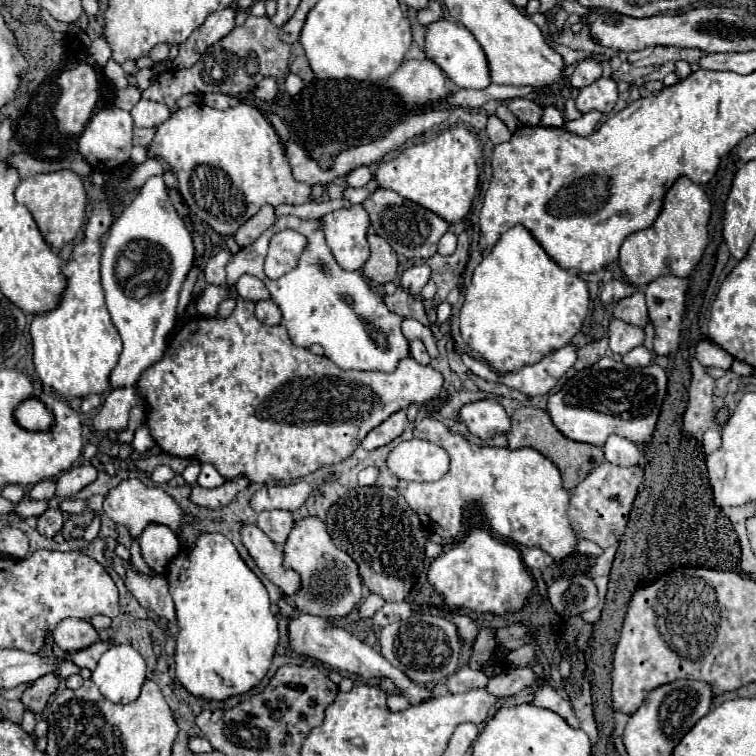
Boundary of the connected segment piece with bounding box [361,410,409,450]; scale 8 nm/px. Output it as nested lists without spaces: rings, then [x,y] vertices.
[[[399,410],[395,414],[391,414],[385,422],[381,422],[377,428],[373,428],[363,440],[361,440],[361,446],[365,450],[375,450],[375,448],[381,448],[385,444],[389,444],[391,440],[395,440],[397,436],[403,434],[403,430],[407,428],[407,414],[405,410]]]

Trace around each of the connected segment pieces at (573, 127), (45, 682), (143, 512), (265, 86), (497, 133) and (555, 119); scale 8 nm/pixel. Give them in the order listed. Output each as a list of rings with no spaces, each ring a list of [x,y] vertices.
[[[591,110],[587,114],[583,114],[579,120],[571,120],[565,124],[565,128],[573,134],[579,134],[579,136],[589,136],[593,130],[595,130],[595,124],[601,120],[601,112],[599,110]]]
[[[45,674],[31,688],[27,688],[23,692],[21,702],[25,704],[25,708],[29,712],[41,714],[43,708],[45,708],[45,704],[47,704],[47,700],[49,700],[49,696],[57,690],[57,684],[59,684],[59,680],[57,680],[55,674]]]
[[[127,478],[127,480],[123,480],[123,482],[119,482],[115,488],[111,488],[109,492],[107,492],[107,496],[105,496],[105,502],[103,502],[103,512],[105,512],[105,516],[109,516],[115,524],[123,524],[123,526],[127,526],[129,528],[129,532],[131,532],[131,536],[133,536],[133,546],[131,546],[131,564],[141,572],[141,574],[157,574],[155,570],[151,570],[145,562],[143,562],[143,558],[141,558],[141,554],[139,554],[139,544],[137,544],[137,538],[139,538],[139,534],[143,532],[143,528],[147,526],[147,524],[165,524],[165,526],[169,526],[173,532],[177,532],[179,530],[179,526],[181,526],[181,522],[183,522],[183,510],[179,508],[179,504],[167,494],[167,492],[163,492],[161,488],[157,488],[157,486],[145,486],[141,480],[137,480],[137,478]]]
[[[263,78],[259,82],[259,86],[255,88],[255,96],[261,98],[261,100],[267,100],[267,102],[271,102],[275,98],[275,94],[277,94],[277,82],[275,82],[275,78]]]
[[[495,114],[487,118],[487,128],[485,128],[485,132],[487,132],[487,136],[489,136],[489,140],[491,140],[493,144],[501,144],[501,142],[507,142],[507,140],[511,138],[511,132],[509,132],[509,128],[505,126],[505,122],[499,120]]]
[[[547,106],[543,110],[543,118],[541,118],[541,126],[555,126],[555,128],[561,128],[565,122],[563,122],[563,116],[557,108],[553,106]]]

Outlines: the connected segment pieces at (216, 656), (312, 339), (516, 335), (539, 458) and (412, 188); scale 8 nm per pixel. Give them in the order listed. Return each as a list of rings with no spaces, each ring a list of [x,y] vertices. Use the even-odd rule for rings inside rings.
[[[213,532],[213,534],[199,534],[195,538],[195,542],[191,546],[183,546],[167,564],[165,568],[165,578],[169,582],[169,592],[171,592],[171,598],[175,602],[175,614],[177,614],[177,626],[179,626],[179,634],[177,634],[177,650],[175,650],[175,672],[177,672],[177,678],[179,682],[193,694],[193,696],[201,696],[201,698],[209,698],[209,700],[225,700],[229,696],[235,696],[235,694],[243,694],[243,692],[249,692],[253,686],[257,686],[261,682],[261,678],[267,674],[269,666],[271,666],[271,660],[273,660],[273,654],[275,654],[275,648],[277,648],[277,618],[275,614],[271,612],[271,602],[269,602],[269,594],[265,590],[265,586],[261,584],[261,580],[255,576],[255,572],[243,562],[243,558],[239,556],[237,548],[233,546],[233,542],[219,534],[219,532]]]
[[[281,216],[259,236],[259,240],[255,240],[247,248],[241,248],[233,256],[233,260],[227,264],[227,284],[233,286],[241,278],[241,274],[251,274],[265,282],[271,292],[271,300],[283,314],[281,326],[287,328],[289,338],[295,342],[295,346],[309,348],[311,344],[321,344],[325,356],[343,370],[391,372],[401,358],[409,356],[409,342],[401,334],[399,326],[401,318],[383,304],[381,296],[367,286],[359,272],[345,272],[335,262],[325,244],[319,220],[311,222],[297,216]],[[287,228],[301,232],[309,240],[309,246],[299,258],[299,266],[273,282],[265,276],[263,262],[271,236]]]
[[[513,226],[473,272],[459,314],[463,340],[495,370],[515,372],[567,346],[589,312],[587,282],[557,266],[525,226]]]
[[[423,418],[415,422],[415,438],[423,438],[443,446],[451,456],[451,470],[437,482],[407,482],[401,480],[397,492],[407,500],[425,528],[437,530],[443,538],[455,538],[469,512],[481,512],[501,538],[521,546],[537,546],[555,560],[569,556],[579,538],[571,530],[567,506],[571,492],[563,488],[559,468],[535,448],[495,448],[477,446],[461,434],[453,434],[441,420]]]
[[[455,126],[423,144],[409,146],[407,150],[399,152],[391,160],[379,162],[375,178],[371,178],[371,182],[363,188],[357,188],[357,190],[345,188],[343,198],[349,200],[351,204],[361,204],[375,190],[389,188],[397,192],[399,196],[413,200],[415,204],[421,204],[423,208],[435,212],[449,224],[457,224],[471,210],[473,198],[477,194],[477,178],[479,178],[481,168],[483,168],[481,144],[467,128]]]

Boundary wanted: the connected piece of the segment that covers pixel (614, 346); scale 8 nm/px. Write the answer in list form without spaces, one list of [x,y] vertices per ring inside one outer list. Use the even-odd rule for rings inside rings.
[[[613,320],[609,326],[609,348],[617,354],[627,354],[635,346],[641,346],[645,332],[637,326],[625,324],[623,320]]]

